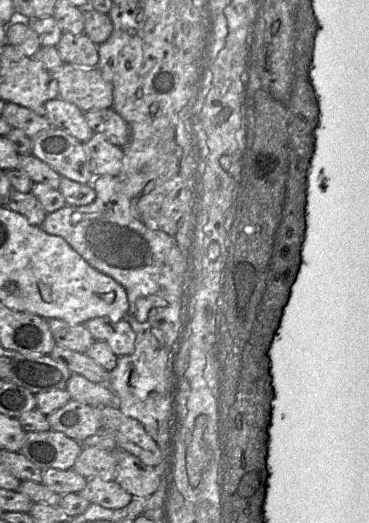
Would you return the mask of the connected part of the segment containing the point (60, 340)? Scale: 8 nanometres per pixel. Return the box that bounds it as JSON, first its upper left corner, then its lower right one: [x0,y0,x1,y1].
[46,319,92,354]

